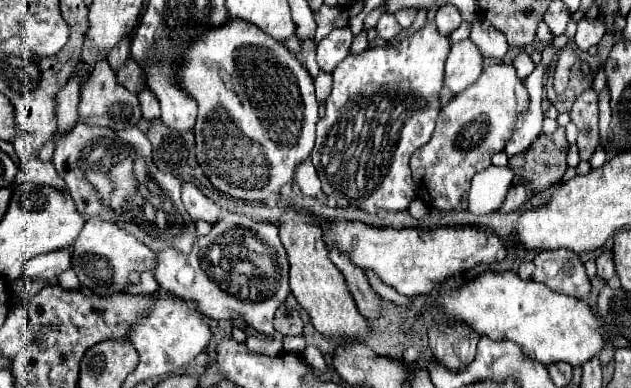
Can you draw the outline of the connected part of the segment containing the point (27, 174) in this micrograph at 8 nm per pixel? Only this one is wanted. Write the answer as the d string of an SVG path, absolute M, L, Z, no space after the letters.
M16 125L16 153L22 159L22 167L18 173L18 183L36 183L36 185L50 185L54 189L66 191L66 183L64 179L56 173L54 165L50 161L42 161L34 155L34 151L30 151L30 147L26 147L26 131L22 131L22 127Z

